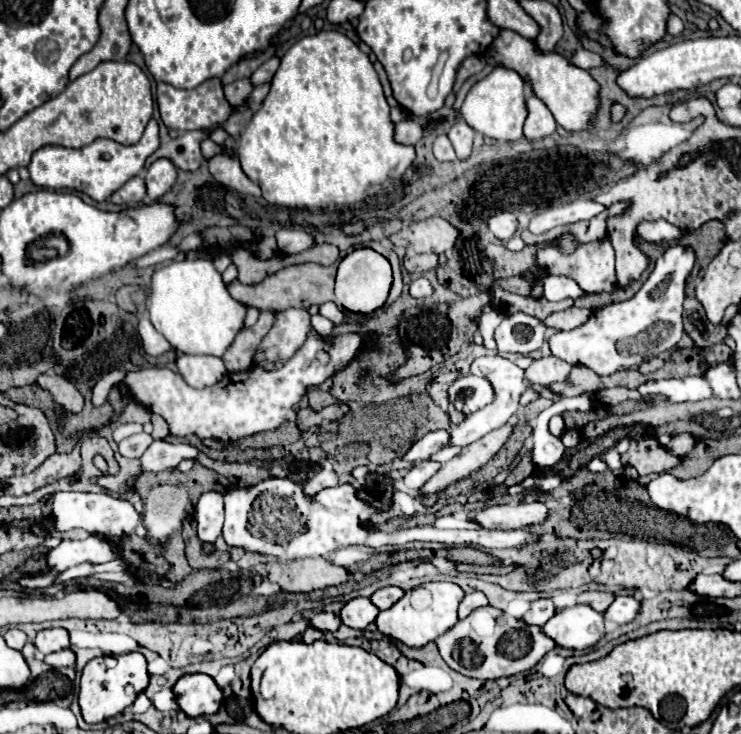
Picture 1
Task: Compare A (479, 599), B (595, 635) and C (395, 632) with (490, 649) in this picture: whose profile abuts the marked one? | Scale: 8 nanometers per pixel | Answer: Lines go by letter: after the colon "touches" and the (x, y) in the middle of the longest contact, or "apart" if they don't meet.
A: touches (473, 610)
B: touches (548, 636)
C: touches (446, 630)

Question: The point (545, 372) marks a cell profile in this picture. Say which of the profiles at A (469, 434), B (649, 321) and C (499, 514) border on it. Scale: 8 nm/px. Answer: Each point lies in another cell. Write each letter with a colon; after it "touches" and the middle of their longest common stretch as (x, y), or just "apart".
A: touches (525, 377)
B: touches (562, 359)
C: apart

